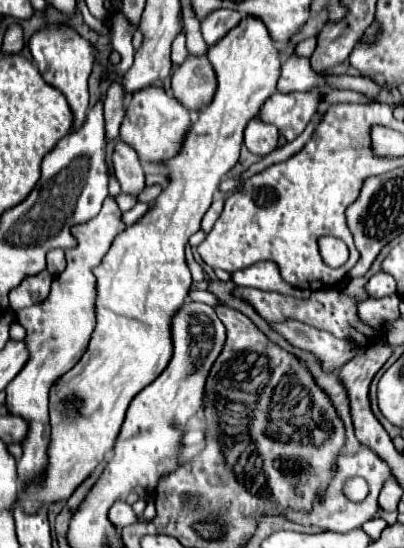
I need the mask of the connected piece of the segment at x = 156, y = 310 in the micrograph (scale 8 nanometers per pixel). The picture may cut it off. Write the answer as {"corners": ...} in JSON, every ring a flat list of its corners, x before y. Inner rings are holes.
{"corners":[[244,18,234,30,230,30,218,44,208,50,208,60,214,66,218,88,214,92,212,102,204,106,198,112,198,118,190,124,180,152,168,162,162,162,162,166,168,168,168,186,162,188,162,194,154,200,150,210,138,222,124,228,114,238,108,254,94,268,98,292,96,328,82,360,70,372,66,372,50,390,52,434,48,446,48,464,42,474,36,476,32,482,26,482,18,494,18,506,26,514,46,510,48,506,66,502,72,496,72,492,104,460,104,454,114,448,130,400,152,380,156,380,172,358,170,320,184,304,192,284,190,270,184,260,184,246,188,238,200,230,200,220,210,208,220,180,238,162,242,132,248,120,252,120,260,112,260,106,276,92,276,82,280,76,280,52,274,48,266,26,258,18]]}

